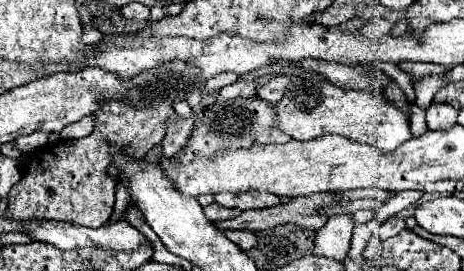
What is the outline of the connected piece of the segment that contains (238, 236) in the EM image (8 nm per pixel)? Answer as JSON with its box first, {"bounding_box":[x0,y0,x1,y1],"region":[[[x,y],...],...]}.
{"bounding_box":[225,229,257,251],"region":[[[225,229],[225,235],[235,243],[235,245],[239,245],[243,251],[247,251],[247,249],[251,249],[251,247],[255,247],[257,245],[257,235],[253,233],[253,231],[233,231],[233,229]]]}

